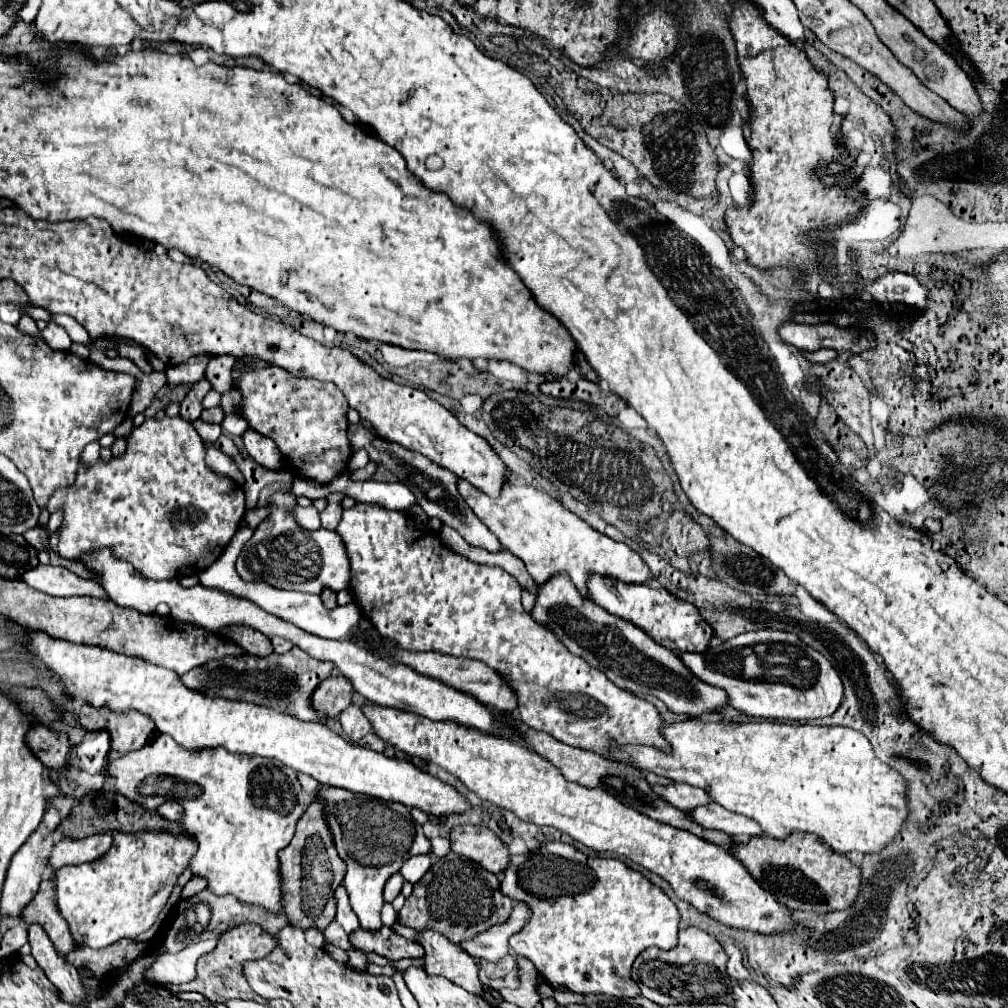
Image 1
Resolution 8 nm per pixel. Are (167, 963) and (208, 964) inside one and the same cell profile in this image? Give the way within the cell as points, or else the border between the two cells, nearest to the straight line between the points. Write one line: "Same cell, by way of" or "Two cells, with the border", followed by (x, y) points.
Two cells, with the border (163, 986), (164, 984), (183, 984), (192, 981), (196, 975), (196, 964), (199, 957), (215, 949), (216, 944), (220, 940)

